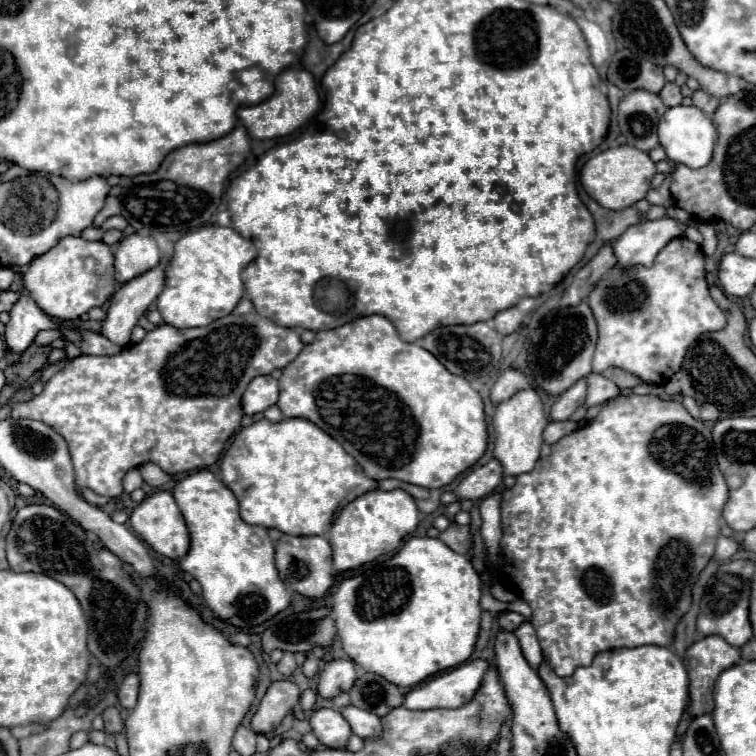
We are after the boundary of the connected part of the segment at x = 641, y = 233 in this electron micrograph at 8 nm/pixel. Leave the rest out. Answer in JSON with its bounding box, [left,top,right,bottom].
[612,218,682,268]

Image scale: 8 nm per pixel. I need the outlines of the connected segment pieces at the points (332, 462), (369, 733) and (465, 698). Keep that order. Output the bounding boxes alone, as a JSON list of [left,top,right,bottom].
[[220,418,378,536],[340,706,382,740],[404,660,488,710]]

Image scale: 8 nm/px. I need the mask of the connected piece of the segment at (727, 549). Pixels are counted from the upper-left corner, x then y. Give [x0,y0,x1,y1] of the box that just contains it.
[712,536,738,562]

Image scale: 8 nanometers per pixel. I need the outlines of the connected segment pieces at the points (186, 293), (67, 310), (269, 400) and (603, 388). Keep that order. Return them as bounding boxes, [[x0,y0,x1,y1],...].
[[156,224,256,328],[24,236,114,320],[242,376,278,416],[584,374,618,408]]

